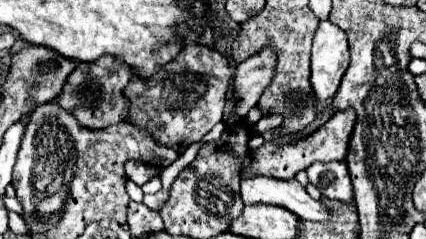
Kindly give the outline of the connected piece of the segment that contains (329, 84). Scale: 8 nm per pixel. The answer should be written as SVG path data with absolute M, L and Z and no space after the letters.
M320 21L312 43L312 85L318 101L332 99L350 63L348 37L330 21Z

